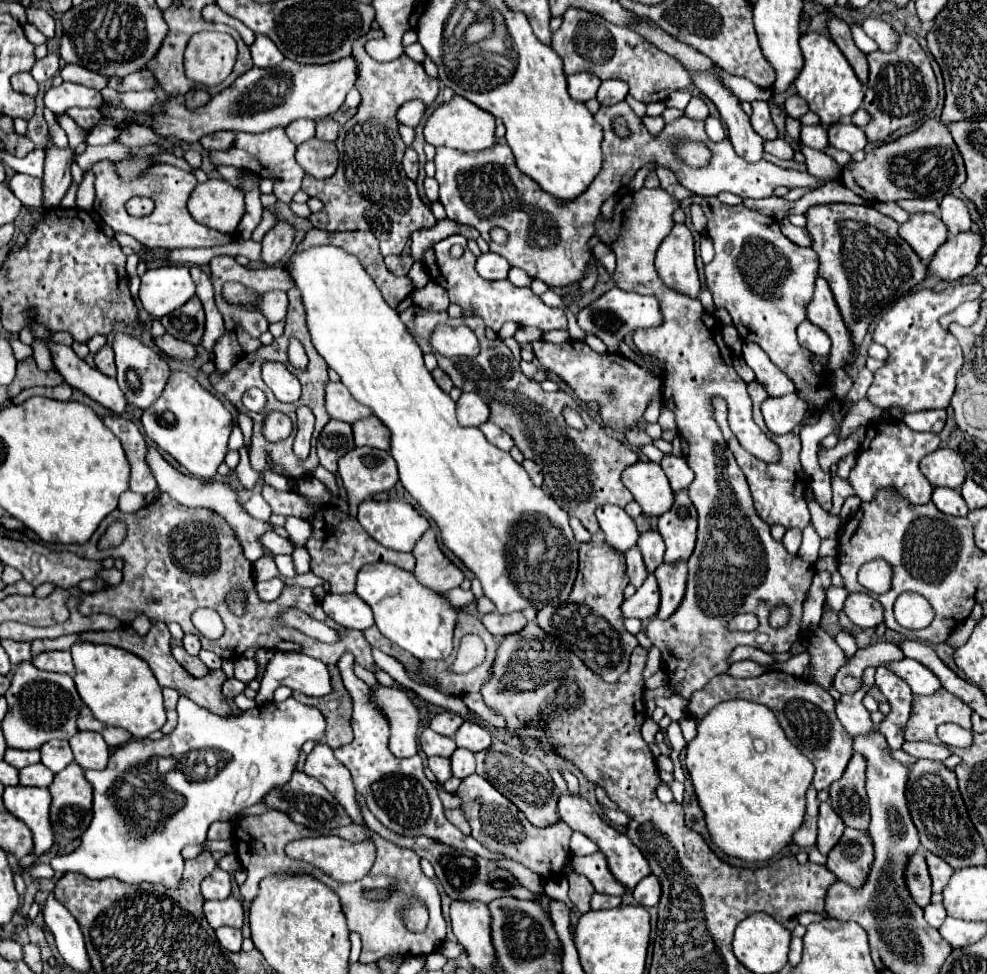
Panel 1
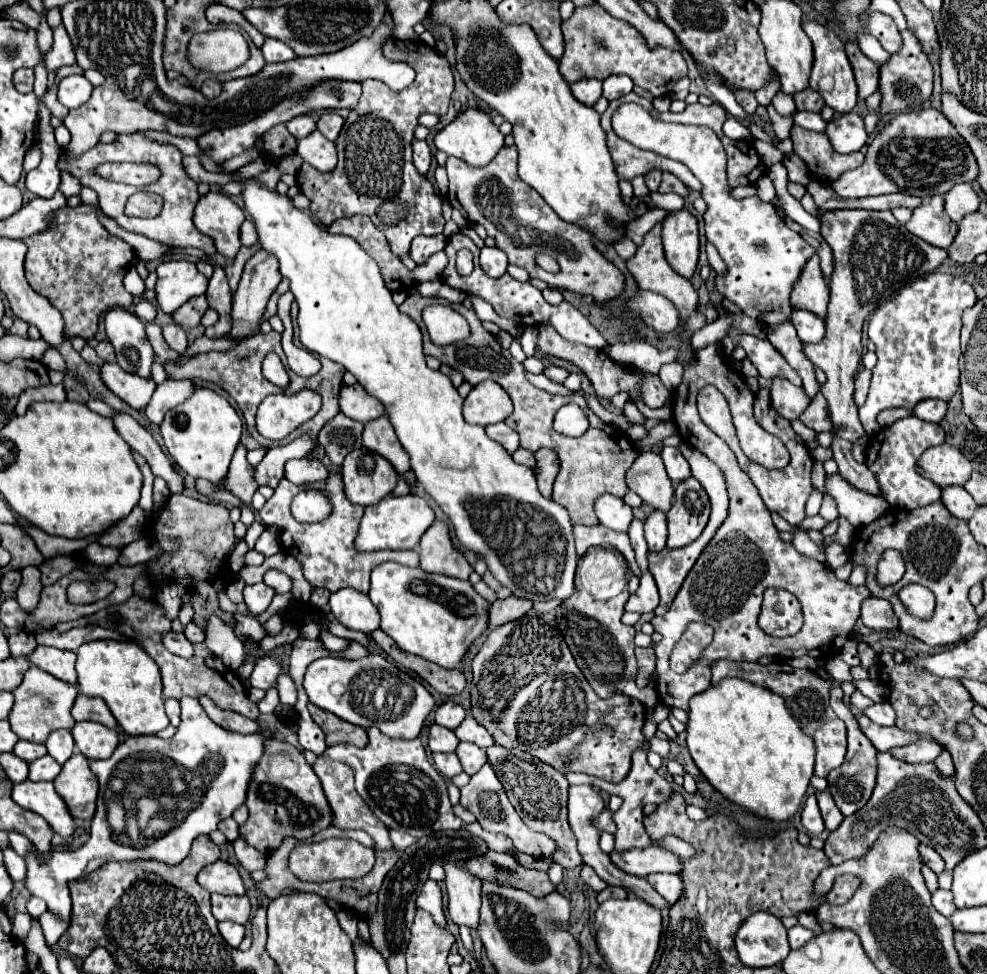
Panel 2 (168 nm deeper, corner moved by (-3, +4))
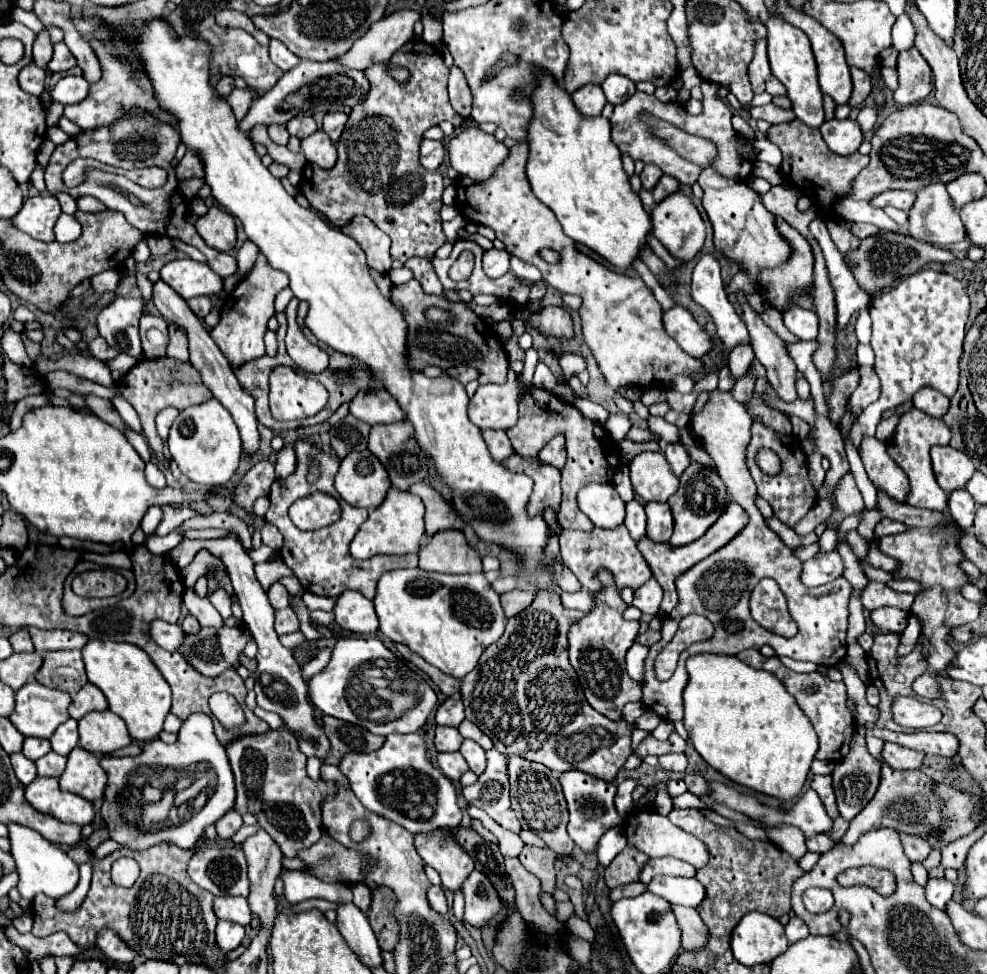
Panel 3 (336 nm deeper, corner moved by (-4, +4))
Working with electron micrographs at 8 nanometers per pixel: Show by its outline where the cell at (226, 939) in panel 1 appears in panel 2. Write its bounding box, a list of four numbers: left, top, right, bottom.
[219,922,245,948]

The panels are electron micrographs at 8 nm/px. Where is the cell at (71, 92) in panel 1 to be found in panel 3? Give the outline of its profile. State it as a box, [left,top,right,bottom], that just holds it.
[52,76,90,104]

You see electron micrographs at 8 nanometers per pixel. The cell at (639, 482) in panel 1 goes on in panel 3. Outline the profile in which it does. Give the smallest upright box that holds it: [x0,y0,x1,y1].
[628,452,678,502]

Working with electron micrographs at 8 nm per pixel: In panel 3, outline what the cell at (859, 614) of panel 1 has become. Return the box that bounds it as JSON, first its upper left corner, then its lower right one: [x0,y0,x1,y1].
[872,608,908,632]

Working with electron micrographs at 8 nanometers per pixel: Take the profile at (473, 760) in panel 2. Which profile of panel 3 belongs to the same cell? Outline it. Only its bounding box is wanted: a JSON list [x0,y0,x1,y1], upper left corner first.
[460,740,486,774]

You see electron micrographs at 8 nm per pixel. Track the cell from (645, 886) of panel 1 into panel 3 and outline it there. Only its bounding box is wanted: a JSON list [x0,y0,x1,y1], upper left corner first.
[648,876,706,908]

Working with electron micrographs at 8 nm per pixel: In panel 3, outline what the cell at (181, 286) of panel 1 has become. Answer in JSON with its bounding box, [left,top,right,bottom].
[160,258,224,300]

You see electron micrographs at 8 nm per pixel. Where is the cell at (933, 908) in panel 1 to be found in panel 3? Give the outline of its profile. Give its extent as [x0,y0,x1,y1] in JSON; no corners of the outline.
[924,878,954,910]

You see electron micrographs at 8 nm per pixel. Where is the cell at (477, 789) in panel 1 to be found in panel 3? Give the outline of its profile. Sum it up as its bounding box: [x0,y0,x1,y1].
[464,748,520,832]

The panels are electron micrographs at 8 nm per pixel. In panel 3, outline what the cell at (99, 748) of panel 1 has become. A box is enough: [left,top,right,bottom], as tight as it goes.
[78,710,132,754]

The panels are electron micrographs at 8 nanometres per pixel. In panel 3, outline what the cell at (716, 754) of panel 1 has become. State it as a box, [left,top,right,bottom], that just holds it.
[684,652,818,800]

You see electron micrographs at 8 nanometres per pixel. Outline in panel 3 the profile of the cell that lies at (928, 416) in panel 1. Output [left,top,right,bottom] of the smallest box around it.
[912,388,950,418]

